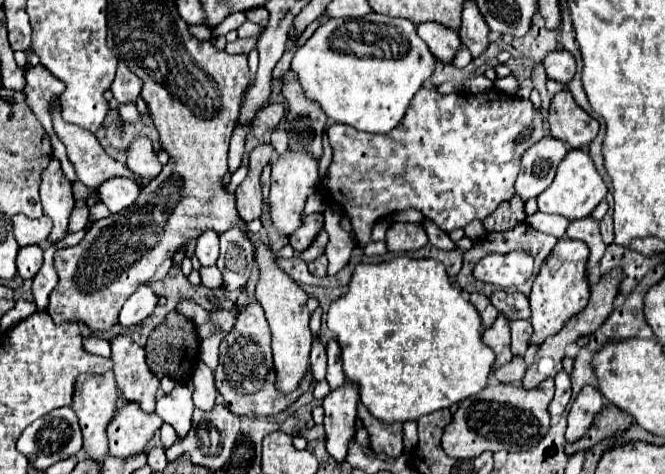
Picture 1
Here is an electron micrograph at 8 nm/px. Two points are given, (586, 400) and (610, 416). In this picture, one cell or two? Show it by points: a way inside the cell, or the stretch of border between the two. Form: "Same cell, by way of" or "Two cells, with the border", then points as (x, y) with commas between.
Two cells, with the border (568, 442), (575, 442), (587, 433), (588, 428), (592, 425), (592, 420), (599, 411), (603, 410), (605, 403)

